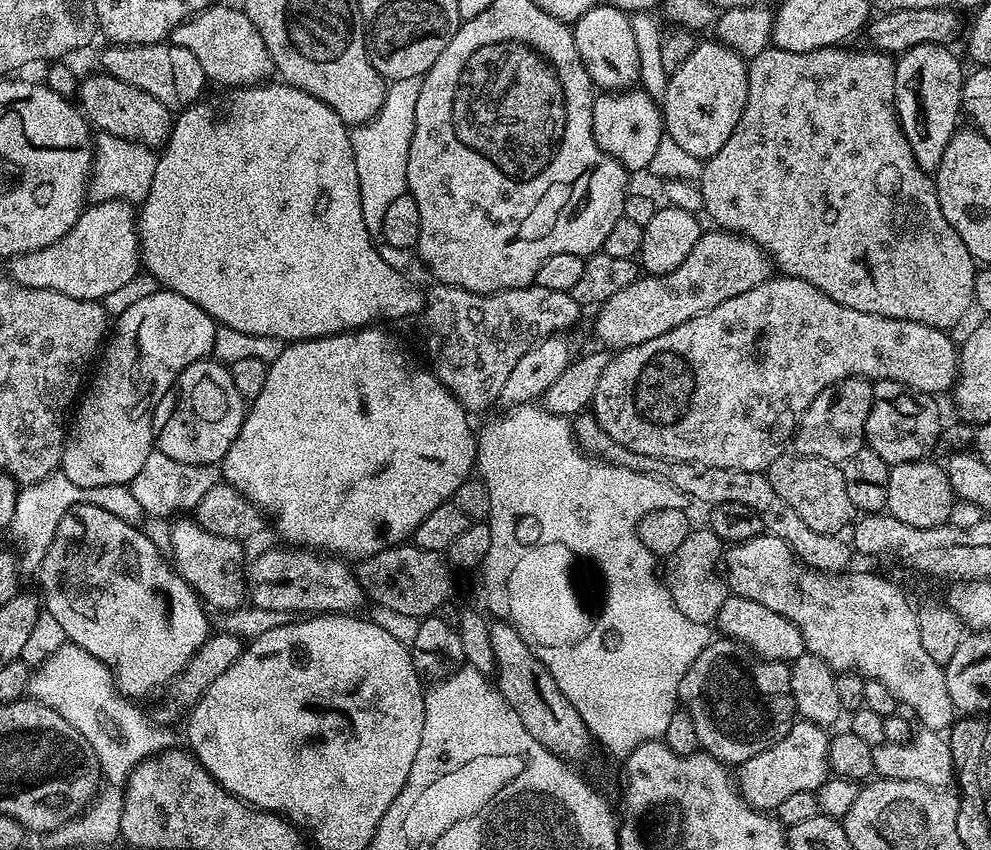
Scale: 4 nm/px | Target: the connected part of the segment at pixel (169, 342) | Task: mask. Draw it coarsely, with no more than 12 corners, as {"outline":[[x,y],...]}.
{"outline":[[167,290],[117,317],[60,468],[132,482],[217,327]]}

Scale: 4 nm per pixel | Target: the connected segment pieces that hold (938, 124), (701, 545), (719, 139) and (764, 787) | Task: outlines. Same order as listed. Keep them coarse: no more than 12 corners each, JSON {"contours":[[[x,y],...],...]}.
{"contours":[[[942,44],[894,64],[896,118],[916,165],[939,168],[966,72]],[[689,531],[666,587],[690,622],[711,625],[730,595],[722,541]],[[697,43],[668,77],[664,131],[701,161],[748,101],[745,57]],[[797,722],[782,742],[739,765],[757,810],[819,793],[830,736]]]}

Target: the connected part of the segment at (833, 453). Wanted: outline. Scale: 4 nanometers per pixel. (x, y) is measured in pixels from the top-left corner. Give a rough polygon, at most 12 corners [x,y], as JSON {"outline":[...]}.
{"outline":[[851,376],[810,402],[795,455],[842,466],[865,447],[874,388]]}

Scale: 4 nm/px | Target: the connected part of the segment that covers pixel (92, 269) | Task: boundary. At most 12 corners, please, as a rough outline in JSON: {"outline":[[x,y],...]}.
{"outline":[[96,202],[13,259],[23,288],[103,301],[142,272],[138,212]]}

